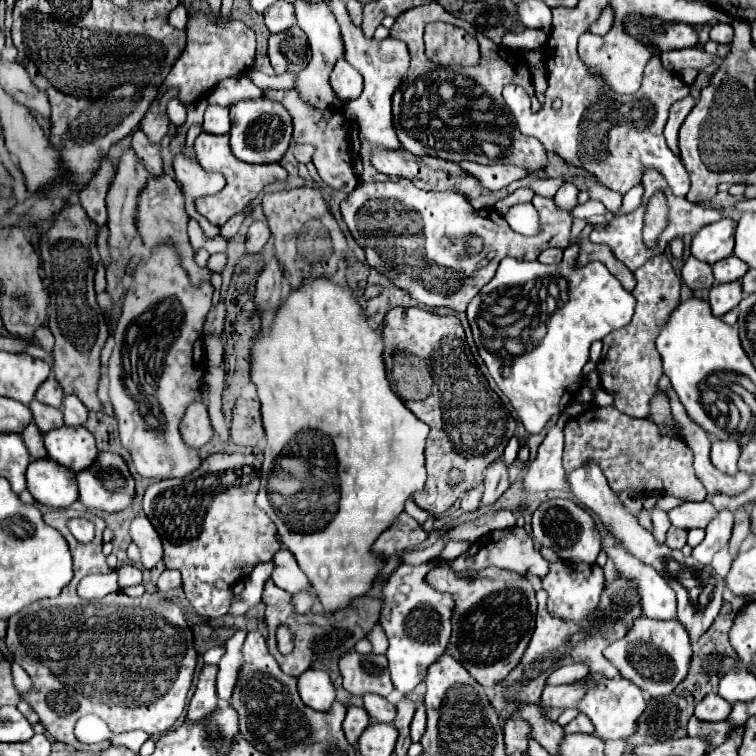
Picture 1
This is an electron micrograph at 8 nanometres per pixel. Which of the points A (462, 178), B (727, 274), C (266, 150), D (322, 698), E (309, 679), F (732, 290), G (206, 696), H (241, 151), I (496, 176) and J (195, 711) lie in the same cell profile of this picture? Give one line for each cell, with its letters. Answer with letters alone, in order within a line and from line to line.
A
B
C H
D E
F
G J
I

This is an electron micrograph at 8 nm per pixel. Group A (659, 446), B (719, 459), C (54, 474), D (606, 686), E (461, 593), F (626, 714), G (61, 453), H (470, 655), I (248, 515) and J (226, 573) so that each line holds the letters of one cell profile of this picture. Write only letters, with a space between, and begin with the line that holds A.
A
B
C
D F
E H
G
I J

